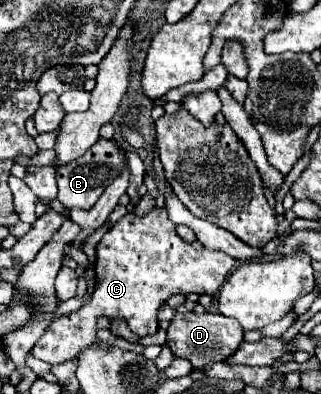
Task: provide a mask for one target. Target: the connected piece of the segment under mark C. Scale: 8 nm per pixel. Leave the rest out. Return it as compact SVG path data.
M154 207L144 217L136 217L134 213L122 217L98 243L96 257L96 289L92 299L78 311L60 315L48 325L32 349L36 359L42 359L50 365L76 359L94 343L100 329L100 317L106 317L108 321L124 321L130 331L140 337L154 335L158 331L158 311L172 295L214 295L224 285L236 263L236 259L222 251L198 251L180 239L164 207Z

